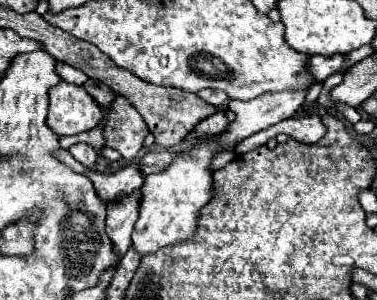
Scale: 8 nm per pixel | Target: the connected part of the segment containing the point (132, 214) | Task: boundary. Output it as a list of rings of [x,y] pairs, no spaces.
[[[132,193],[130,197],[124,197],[116,205],[110,205],[108,217],[106,217],[106,233],[114,245],[114,251],[118,253],[118,261],[126,249],[130,249],[132,241],[132,227],[138,217],[138,197],[140,193]]]

